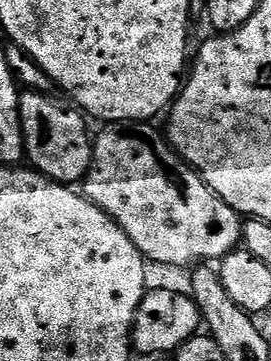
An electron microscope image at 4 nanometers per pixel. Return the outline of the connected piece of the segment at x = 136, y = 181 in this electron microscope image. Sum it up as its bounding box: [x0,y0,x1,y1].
[82,121,244,267]

